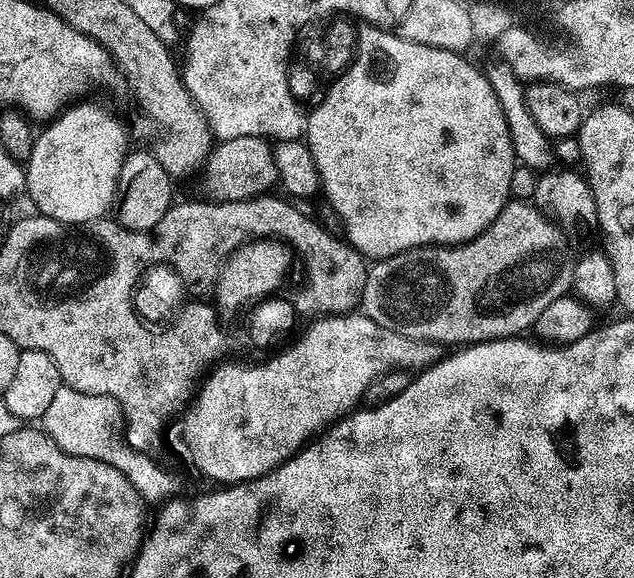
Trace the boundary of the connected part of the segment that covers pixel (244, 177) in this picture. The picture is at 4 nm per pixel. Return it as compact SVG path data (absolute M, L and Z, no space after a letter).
M241 136L215 143L206 155L205 163L200 168L202 173L202 188L205 199L215 202L236 202L237 200L247 200L253 196L261 196L269 193L273 184L279 183L278 162L275 151L271 145L260 136Z

